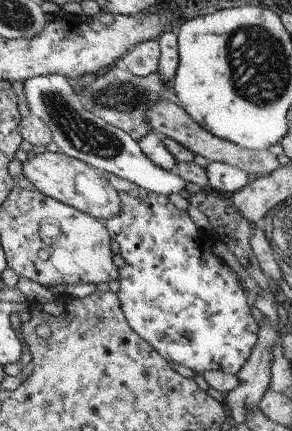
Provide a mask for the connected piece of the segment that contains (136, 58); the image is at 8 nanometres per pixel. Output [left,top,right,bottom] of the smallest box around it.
[119,39,159,77]

